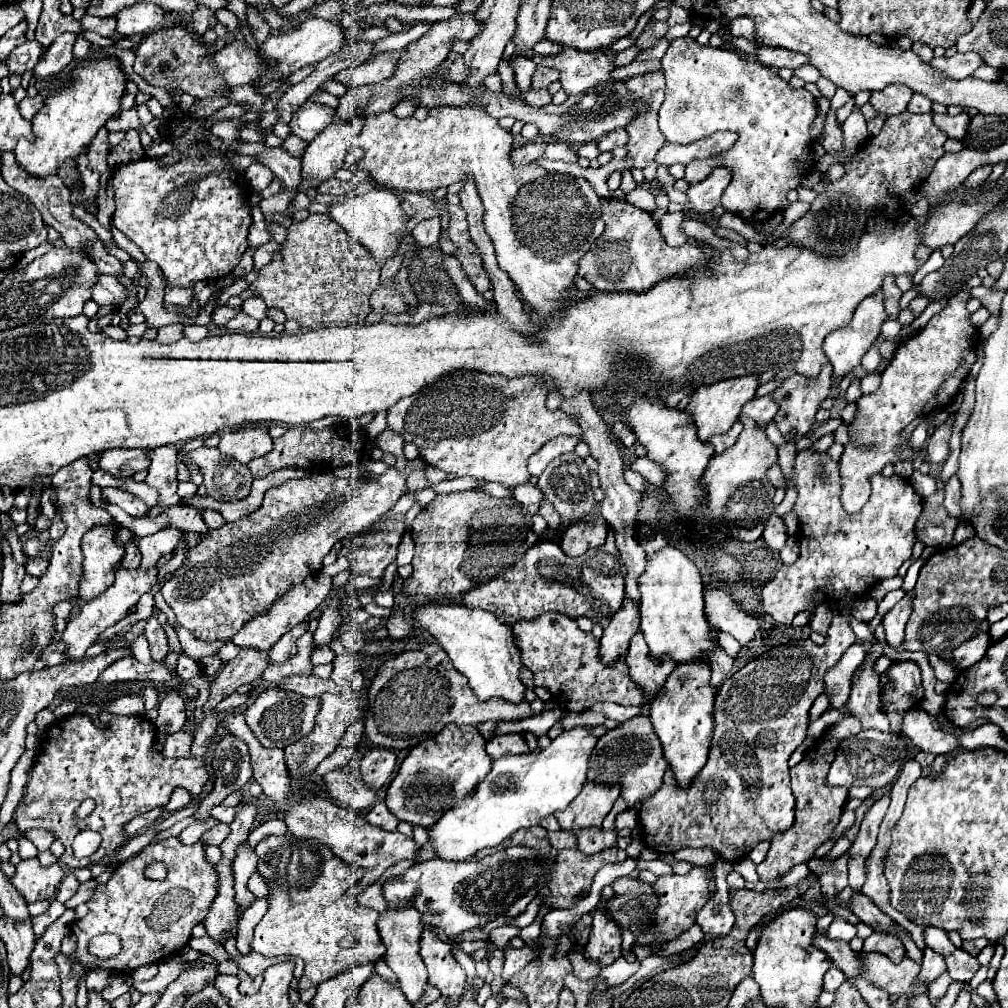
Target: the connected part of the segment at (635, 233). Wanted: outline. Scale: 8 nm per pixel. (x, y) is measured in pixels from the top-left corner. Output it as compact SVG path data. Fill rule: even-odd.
M601 198L601 212L605 230L599 236L599 244L579 262L579 276L591 282L597 292L645 292L661 280L673 276L679 278L691 268L709 264L707 256L697 244L683 244L679 248L669 246L651 214L625 200Z

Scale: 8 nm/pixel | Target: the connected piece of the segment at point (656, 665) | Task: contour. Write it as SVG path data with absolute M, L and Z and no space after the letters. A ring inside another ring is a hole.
M641 630L631 638L629 652L625 658L627 658L627 666L629 666L629 674L631 674L633 682L637 682L647 692L645 706L649 706L649 702L655 698L659 686L663 686L663 682L675 668L675 662L671 662L671 658L663 658L663 660L651 658Z

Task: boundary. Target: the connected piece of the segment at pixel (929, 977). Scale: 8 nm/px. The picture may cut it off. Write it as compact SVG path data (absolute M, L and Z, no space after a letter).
M931 948L923 950L923 964L921 964L921 974L919 978L925 980L927 984L933 982L937 976L941 976L947 970L947 964L941 954L935 954Z

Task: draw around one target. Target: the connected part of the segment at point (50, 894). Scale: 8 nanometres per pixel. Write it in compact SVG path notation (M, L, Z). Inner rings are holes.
M37 858L21 860L17 864L17 872L11 878L13 886L23 894L23 898L31 904L37 900L51 900L55 898L57 884L61 884L65 872L59 864L41 866Z

